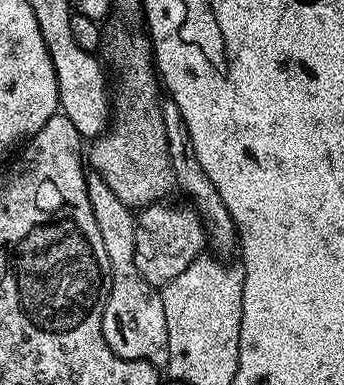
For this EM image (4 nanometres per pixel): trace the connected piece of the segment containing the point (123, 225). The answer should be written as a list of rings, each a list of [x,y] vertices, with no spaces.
[[[99,219],[100,238],[104,241],[104,254],[108,254],[108,291],[106,305],[102,315],[102,329],[108,346],[117,356],[129,360],[143,360],[153,364],[155,368],[165,369],[168,362],[168,322],[164,322],[164,302],[161,291],[155,285],[148,283],[136,270],[136,234],[134,233],[134,220],[105,220]]]

